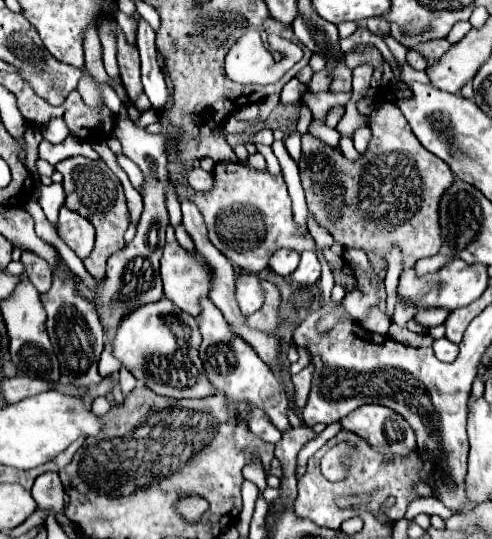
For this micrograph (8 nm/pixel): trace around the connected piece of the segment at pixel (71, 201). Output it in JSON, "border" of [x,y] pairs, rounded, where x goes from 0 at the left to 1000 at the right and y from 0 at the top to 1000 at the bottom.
{"border":[[[167,288],[138,291],[138,295],[122,299],[114,306],[114,314],[130,325],[126,343],[134,354],[134,384],[150,388],[154,395],[175,399],[187,410],[187,417],[195,421],[195,455],[191,455],[185,471],[169,481],[169,488],[187,514],[207,518],[220,477],[252,458],[252,429],[264,417],[252,351],[248,351],[240,328],[215,310],[215,302],[187,299]]]}

